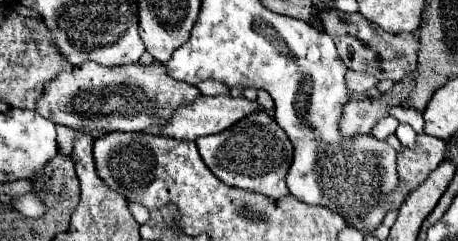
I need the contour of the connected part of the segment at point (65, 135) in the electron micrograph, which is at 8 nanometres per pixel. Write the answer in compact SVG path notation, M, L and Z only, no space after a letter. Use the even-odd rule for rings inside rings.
M57 126L57 146L59 152L69 156L73 152L73 140L75 140L75 130L69 130L65 126Z

